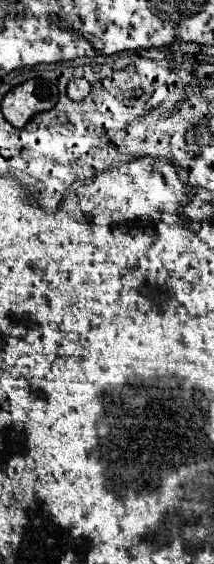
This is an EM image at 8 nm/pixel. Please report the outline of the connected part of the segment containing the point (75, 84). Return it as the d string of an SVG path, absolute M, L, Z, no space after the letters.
M73 79L69 85L67 85L67 95L69 99L73 101L83 101L91 91L91 85L87 79Z

